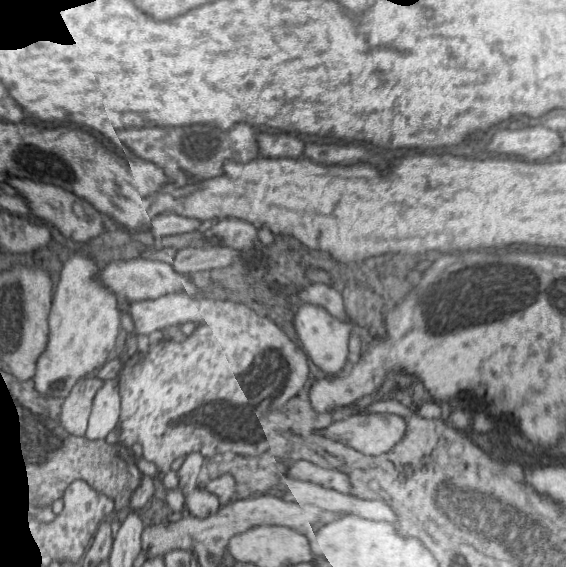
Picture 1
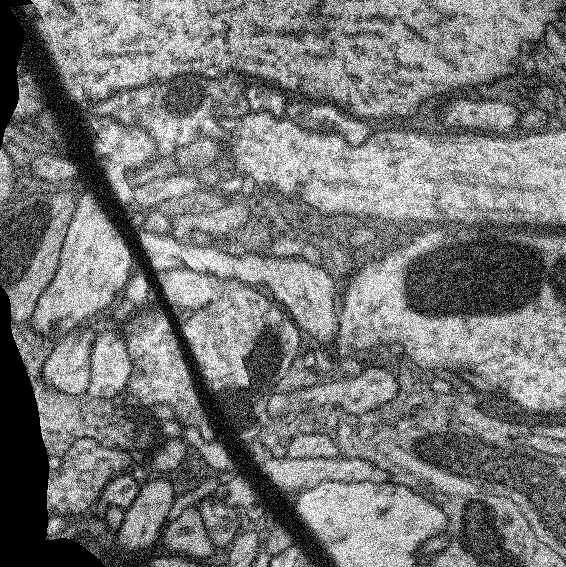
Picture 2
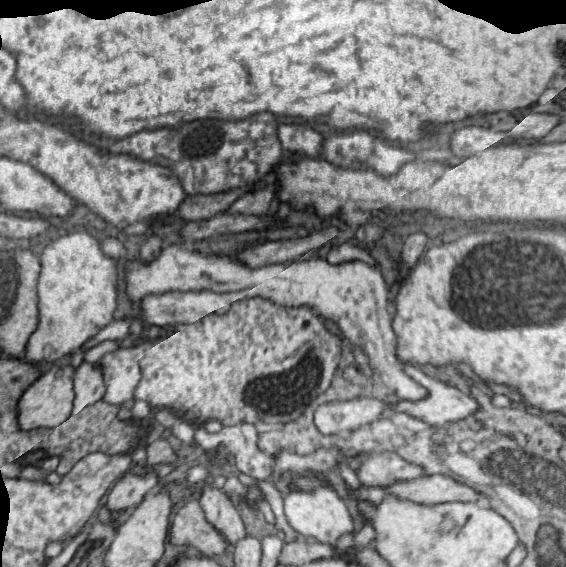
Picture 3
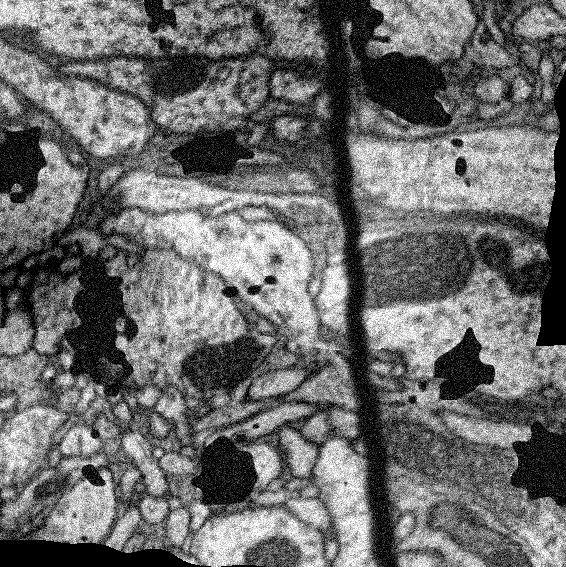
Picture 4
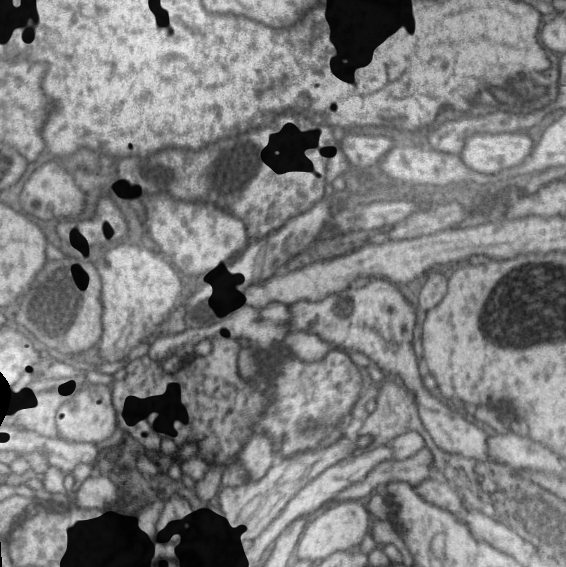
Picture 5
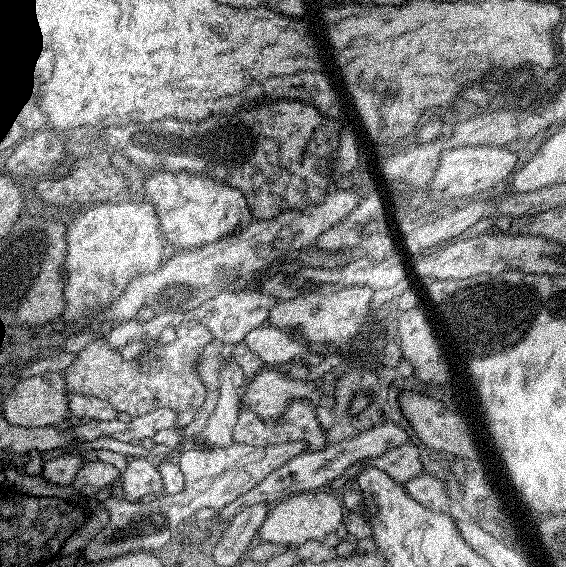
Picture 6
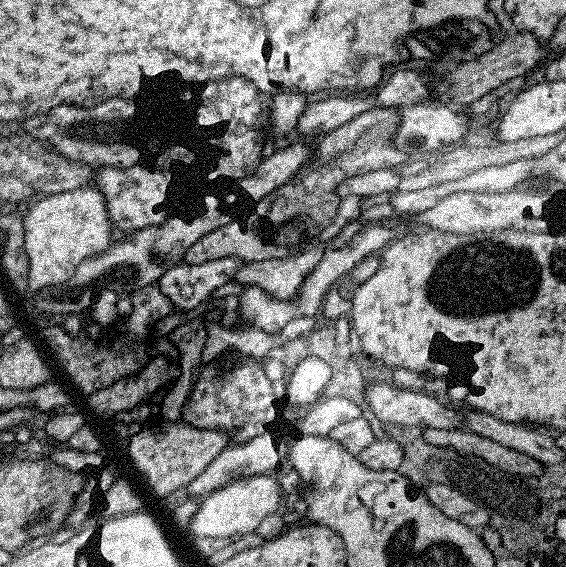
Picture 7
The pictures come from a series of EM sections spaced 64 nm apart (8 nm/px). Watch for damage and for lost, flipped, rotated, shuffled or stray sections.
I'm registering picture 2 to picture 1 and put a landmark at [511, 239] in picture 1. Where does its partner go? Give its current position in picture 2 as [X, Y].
[512, 219]

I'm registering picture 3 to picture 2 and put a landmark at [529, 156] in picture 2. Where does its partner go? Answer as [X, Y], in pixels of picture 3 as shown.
[560, 158]

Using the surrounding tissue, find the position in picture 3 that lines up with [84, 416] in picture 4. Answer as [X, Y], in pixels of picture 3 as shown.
[145, 454]

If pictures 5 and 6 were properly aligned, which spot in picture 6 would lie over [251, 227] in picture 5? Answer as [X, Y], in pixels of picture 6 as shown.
[251, 204]

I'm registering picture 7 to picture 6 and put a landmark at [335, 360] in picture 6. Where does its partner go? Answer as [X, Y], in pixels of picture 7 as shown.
[291, 330]

